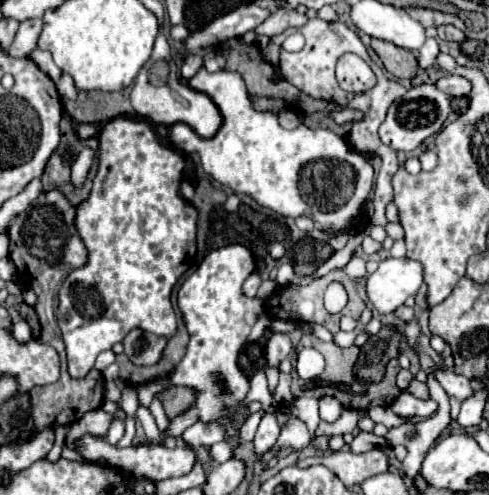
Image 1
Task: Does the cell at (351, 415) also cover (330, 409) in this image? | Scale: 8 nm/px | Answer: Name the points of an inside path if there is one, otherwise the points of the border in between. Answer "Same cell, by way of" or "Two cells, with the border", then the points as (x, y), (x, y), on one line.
Two cells, with the border (322, 421), (328, 423), (335, 423), (341, 417), (341, 414), (343, 413), (344, 409)

